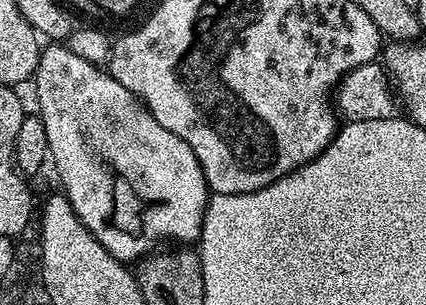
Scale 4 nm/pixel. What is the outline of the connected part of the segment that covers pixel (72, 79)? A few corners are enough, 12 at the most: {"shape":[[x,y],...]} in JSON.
{"shape":[[65,43],[33,84],[48,160],[108,254],[201,237],[184,138]]}

